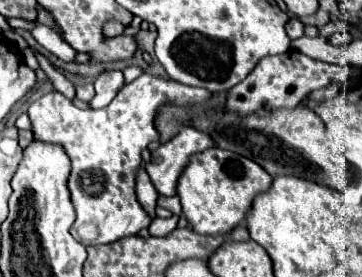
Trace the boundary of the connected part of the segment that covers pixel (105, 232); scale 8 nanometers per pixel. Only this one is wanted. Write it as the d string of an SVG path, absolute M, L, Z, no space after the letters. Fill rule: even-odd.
M143 73L135 81L127 83L103 109L79 109L59 91L51 91L29 105L27 113L33 123L33 137L49 143L61 143L71 157L69 191L77 213L71 235L75 239L85 245L113 243L151 225L153 219L137 199L135 179L137 169L143 163L143 149L147 149L149 143L159 141L159 131L155 127L157 111L163 105L191 109L211 97L213 93L203 87L189 87L173 79Z

